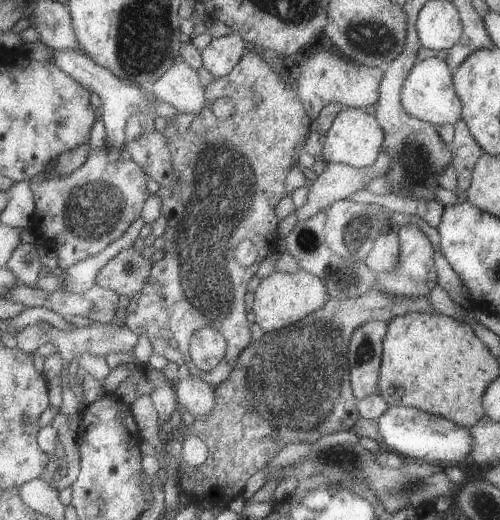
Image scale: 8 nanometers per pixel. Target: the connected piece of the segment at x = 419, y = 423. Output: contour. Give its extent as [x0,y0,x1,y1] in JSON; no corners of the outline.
[376,406,472,462]

